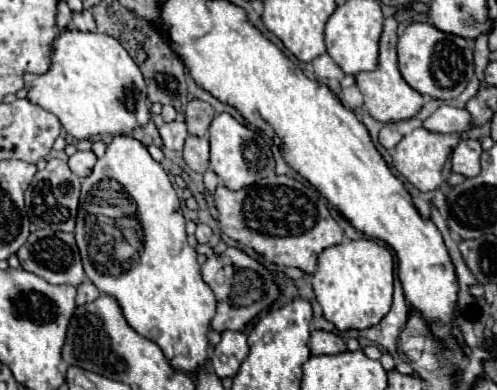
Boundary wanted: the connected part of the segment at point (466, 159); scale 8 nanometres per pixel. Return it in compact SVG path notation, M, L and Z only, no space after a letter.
M464 137L452 151L452 171L464 177L476 177L480 173L480 153L480 141Z

